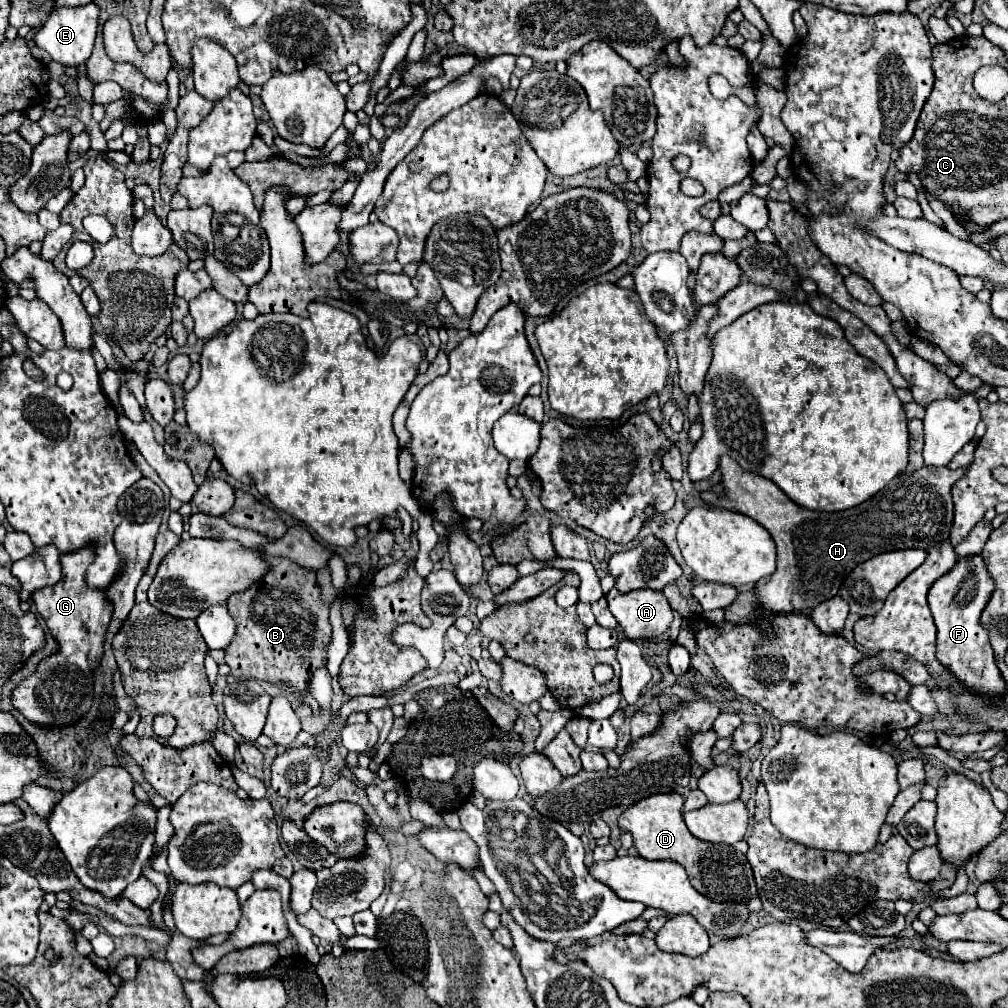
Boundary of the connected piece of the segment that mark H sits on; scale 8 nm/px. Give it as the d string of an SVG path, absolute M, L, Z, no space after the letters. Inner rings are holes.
M730 458L720 460L720 470L722 470L722 484L726 488L726 496L718 498L712 492L704 492L702 498L704 502L718 502L722 508L730 508L734 512L742 512L750 518L754 518L758 524L762 524L774 538L776 548L778 548L778 568L774 574L768 578L760 578L754 586L754 594L758 598L758 616L756 616L756 628L764 634L766 640L774 638L774 626L770 624L770 616L778 614L810 614L810 608L816 608L820 602L830 600L832 596L838 594L838 588L842 580L854 570L860 562L870 560L872 556L878 556L882 552L890 550L904 550L904 548L930 548L940 544L942 540L948 538L950 526L952 526L952 496L950 488L964 476L968 468L958 468L958 470L948 470L948 468L936 468L936 466L924 466L916 474L900 474L896 476L884 490L880 490L876 496L870 500L862 502L860 506L854 506L850 510L842 512L818 512L818 510L808 510L792 502L788 496L782 494L782 490L768 478L762 478L758 474L740 470L736 462Z

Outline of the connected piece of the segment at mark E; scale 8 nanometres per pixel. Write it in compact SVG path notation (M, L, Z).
M86 4L80 8L66 8L66 6L58 6L48 22L34 34L34 42L38 48L46 50L52 60L62 62L62 64L70 64L70 66L78 66L84 64L94 48L94 38L96 38L96 28L98 28L98 14L100 8L96 4Z

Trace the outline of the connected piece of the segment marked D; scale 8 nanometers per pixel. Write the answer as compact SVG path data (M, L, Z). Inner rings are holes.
M678 792L652 794L626 808L624 814L618 818L618 826L622 832L632 834L638 856L646 860L672 860L682 864L692 886L710 900L748 902L752 896L756 896L756 882L746 856L726 844L696 840L696 836L690 834L682 820L682 804L684 798Z

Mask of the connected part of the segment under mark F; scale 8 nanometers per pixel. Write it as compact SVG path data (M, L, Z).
M982 554L960 558L950 572L940 576L930 592L928 604L938 628L938 652L936 658L950 668L950 672L960 678L964 684L972 686L974 690L1000 696L1004 694L1004 680L996 666L994 652L988 642L988 632L980 626L980 614L994 592L992 576L986 568L986 560Z

